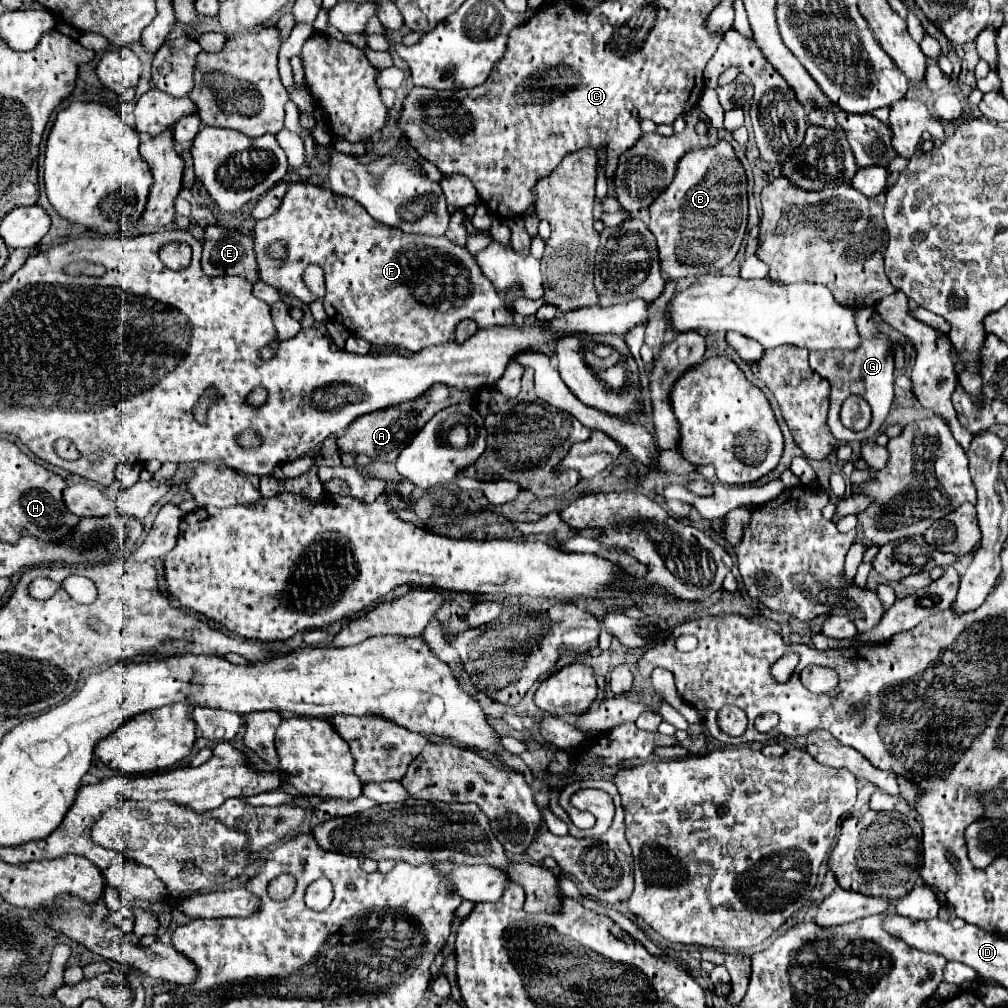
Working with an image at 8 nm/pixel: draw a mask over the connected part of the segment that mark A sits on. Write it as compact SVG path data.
M451 388L449 392L449 398L447 402L449 404L427 404L429 400L429 394L417 398L411 402L411 410L403 410L401 406L395 406L395 408L387 408L383 412L371 412L367 416L359 416L359 420L355 420L349 428L347 428L347 434L337 438L337 446L343 450L343 452L353 452L353 454L367 454L369 458L377 460L377 458L389 458L389 460L383 460L383 462L395 462L399 452L409 444L409 440L431 420L433 414L437 414L439 410L451 406L451 404L461 404L461 402L471 402L473 396L475 396L477 390L471 390L471 392L461 392L461 390L455 390Z

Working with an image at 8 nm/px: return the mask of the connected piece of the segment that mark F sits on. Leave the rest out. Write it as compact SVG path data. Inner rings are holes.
M289 182L281 206L269 218L255 222L255 256L259 278L265 284L283 290L307 306L315 302L315 294L303 284L301 274L307 264L319 264L325 270L327 292L323 296L323 308L329 320L343 324L353 336L365 338L371 344L395 344L409 352L419 352L425 346L451 340L455 326L465 318L477 320L479 328L513 324L511 310L503 306L503 296L493 288L483 272L479 272L479 264L475 264L475 258L467 248L453 244L445 236L411 236L399 232L399 228L379 224L357 200L335 196L327 186ZM275 240L285 240L289 244L289 256L283 266L265 254L267 244Z

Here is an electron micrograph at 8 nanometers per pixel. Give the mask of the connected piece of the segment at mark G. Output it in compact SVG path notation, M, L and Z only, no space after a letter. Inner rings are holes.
M881 334L877 340L863 340L861 346L855 352L841 352L841 350L829 350L829 352L811 352L809 354L809 364L811 368L823 376L829 384L831 384L831 408L829 408L829 430L831 434L839 440L839 444L849 444L849 442L863 442L875 436L875 432L883 426L891 402L893 402L893 370L895 370L895 362L893 362L893 352L889 348L889 338L885 334ZM857 394L863 396L871 410L873 410L873 420L869 424L867 430L863 432L853 432L847 430L841 420L839 420L839 410L841 404L847 396Z

